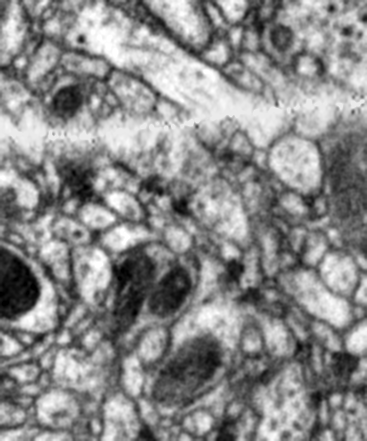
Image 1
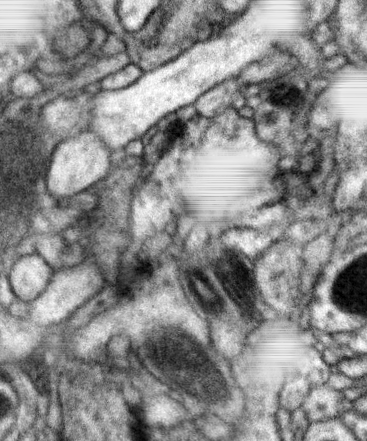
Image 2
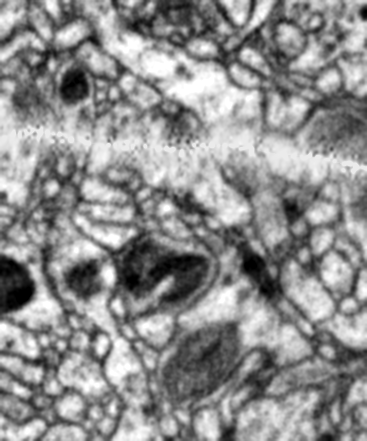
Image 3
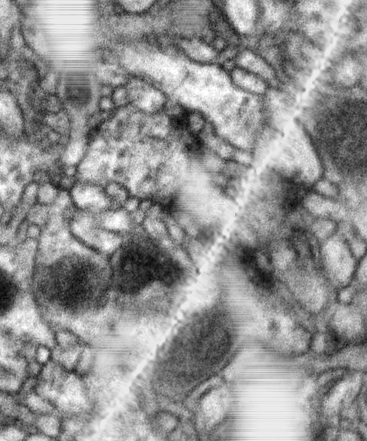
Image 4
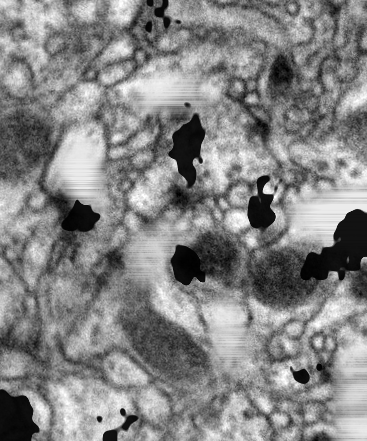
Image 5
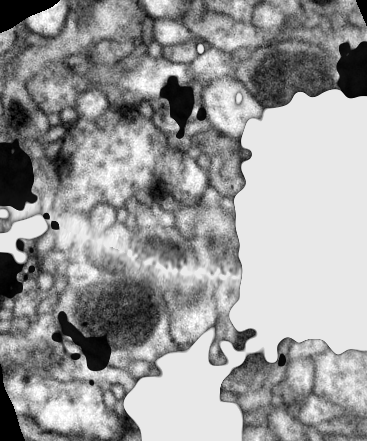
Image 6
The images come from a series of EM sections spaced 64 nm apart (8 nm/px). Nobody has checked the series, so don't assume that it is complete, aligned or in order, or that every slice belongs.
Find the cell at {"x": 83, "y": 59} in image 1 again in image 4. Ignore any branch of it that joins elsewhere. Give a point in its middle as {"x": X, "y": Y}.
{"x": 108, "y": 70}

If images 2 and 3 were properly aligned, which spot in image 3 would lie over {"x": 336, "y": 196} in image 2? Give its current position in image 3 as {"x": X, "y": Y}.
{"x": 31, "y": 203}

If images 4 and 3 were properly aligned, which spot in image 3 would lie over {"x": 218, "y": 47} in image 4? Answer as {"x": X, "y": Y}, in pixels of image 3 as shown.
{"x": 217, "y": 42}

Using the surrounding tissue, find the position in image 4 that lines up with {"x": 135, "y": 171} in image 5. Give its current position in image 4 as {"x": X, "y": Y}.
{"x": 220, "y": 175}

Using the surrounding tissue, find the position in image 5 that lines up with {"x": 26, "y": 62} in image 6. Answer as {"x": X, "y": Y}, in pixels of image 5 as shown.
{"x": 255, "y": 22}

